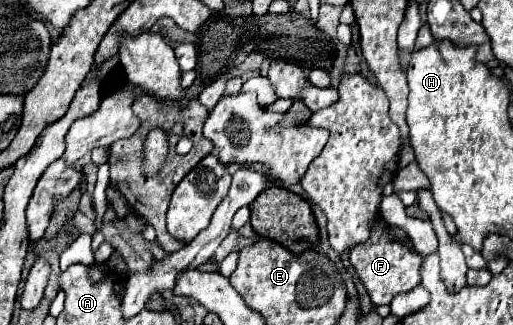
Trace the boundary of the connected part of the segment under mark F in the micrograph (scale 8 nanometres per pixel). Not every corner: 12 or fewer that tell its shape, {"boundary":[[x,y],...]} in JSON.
{"boundary":[[379,217],[351,263],[373,305],[421,283],[423,257]]}

